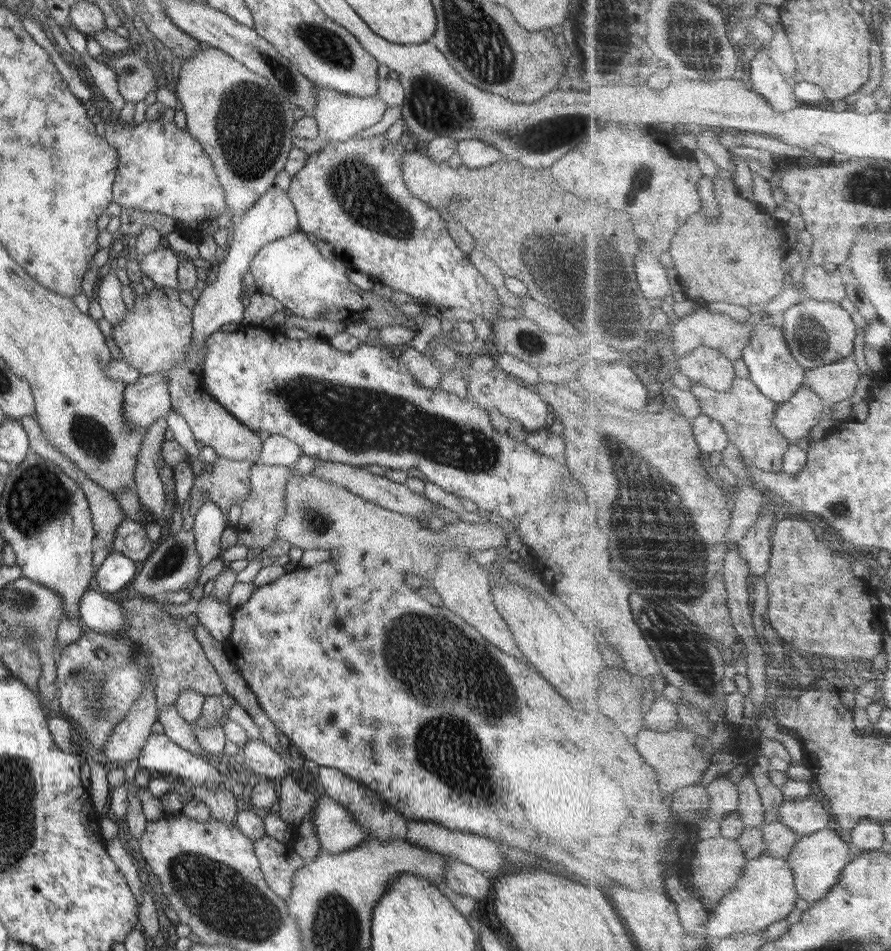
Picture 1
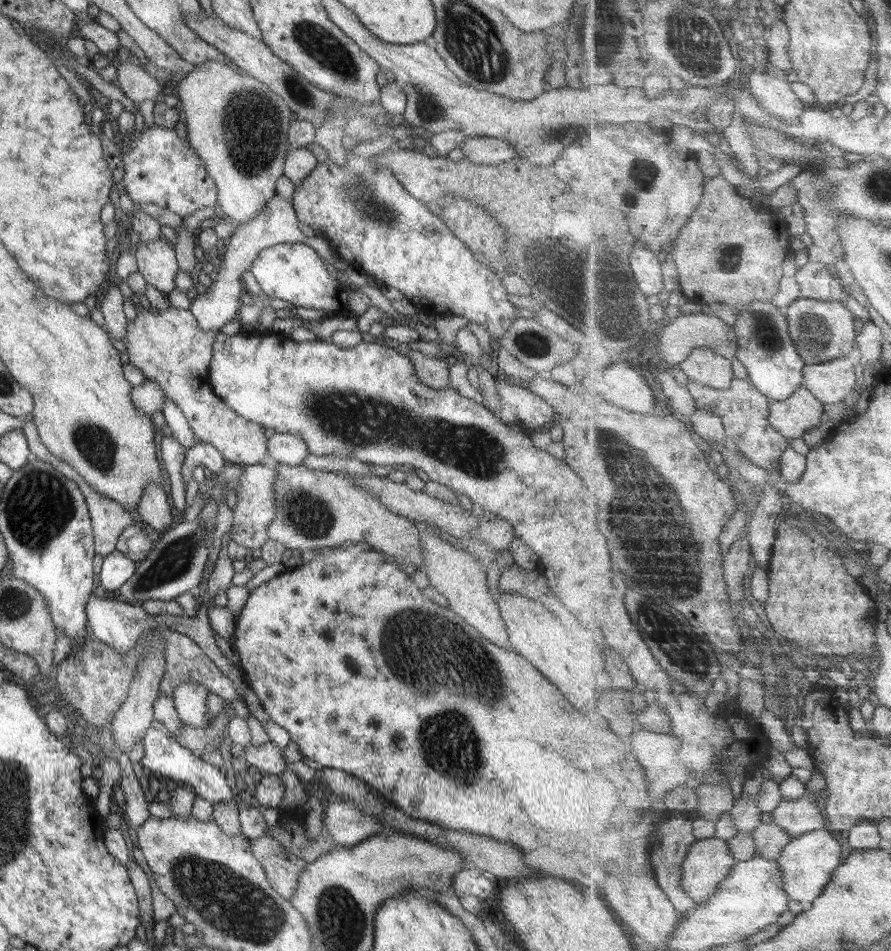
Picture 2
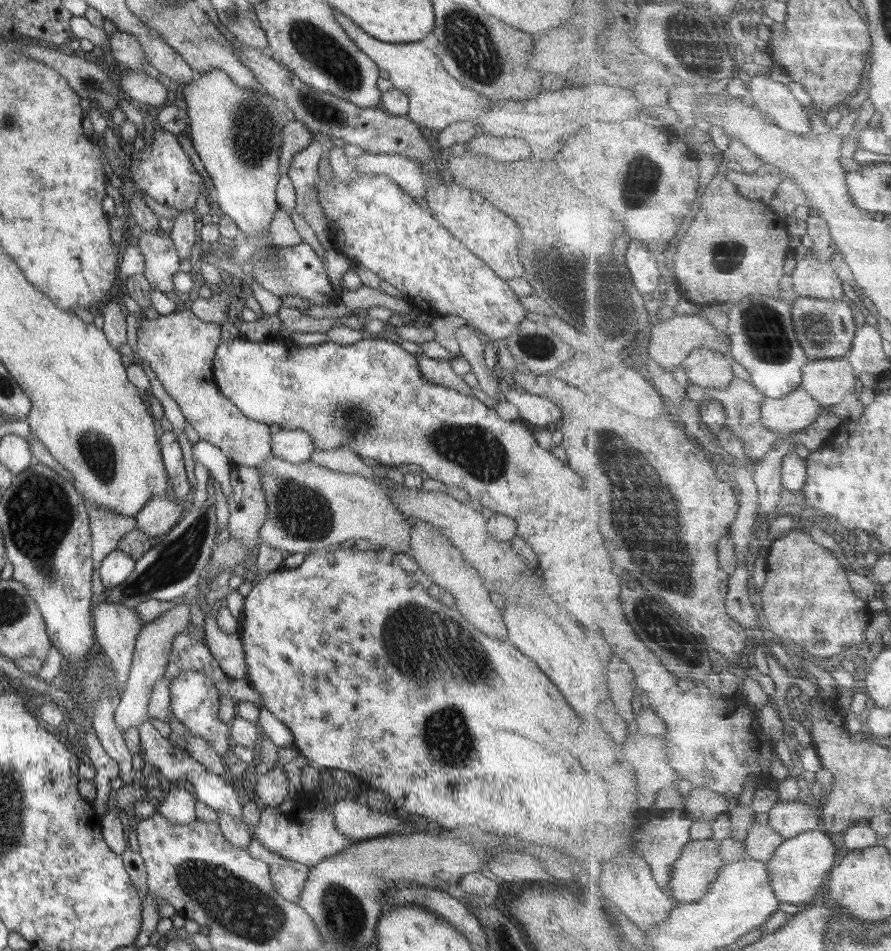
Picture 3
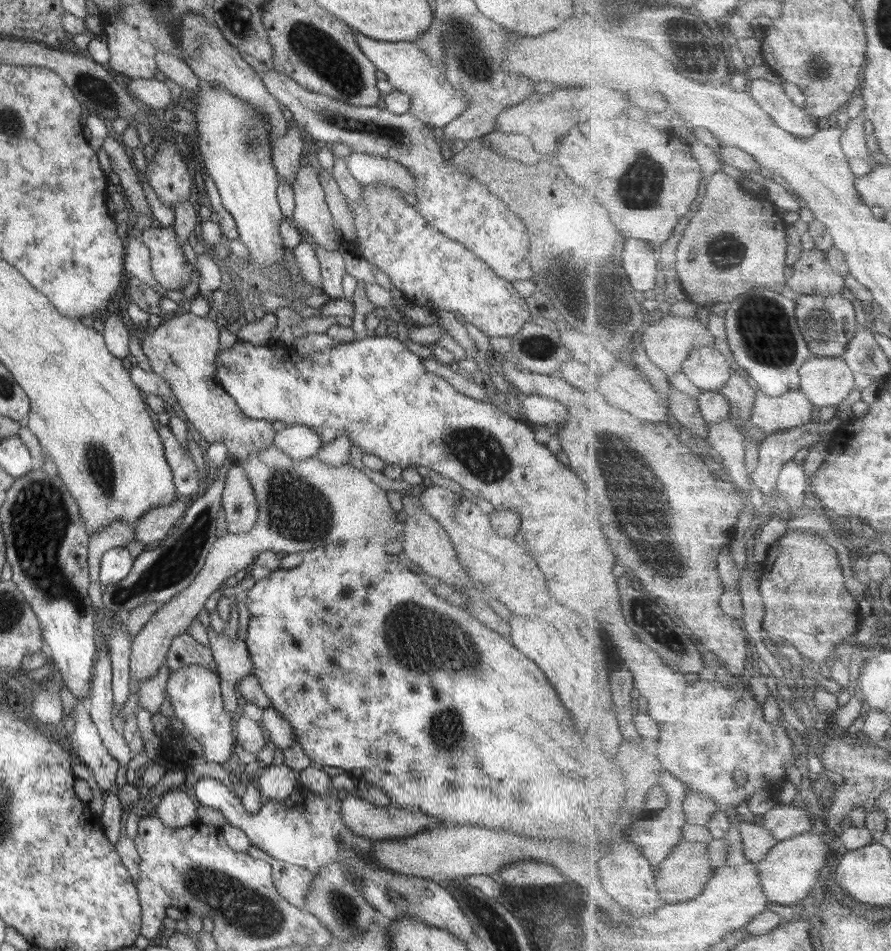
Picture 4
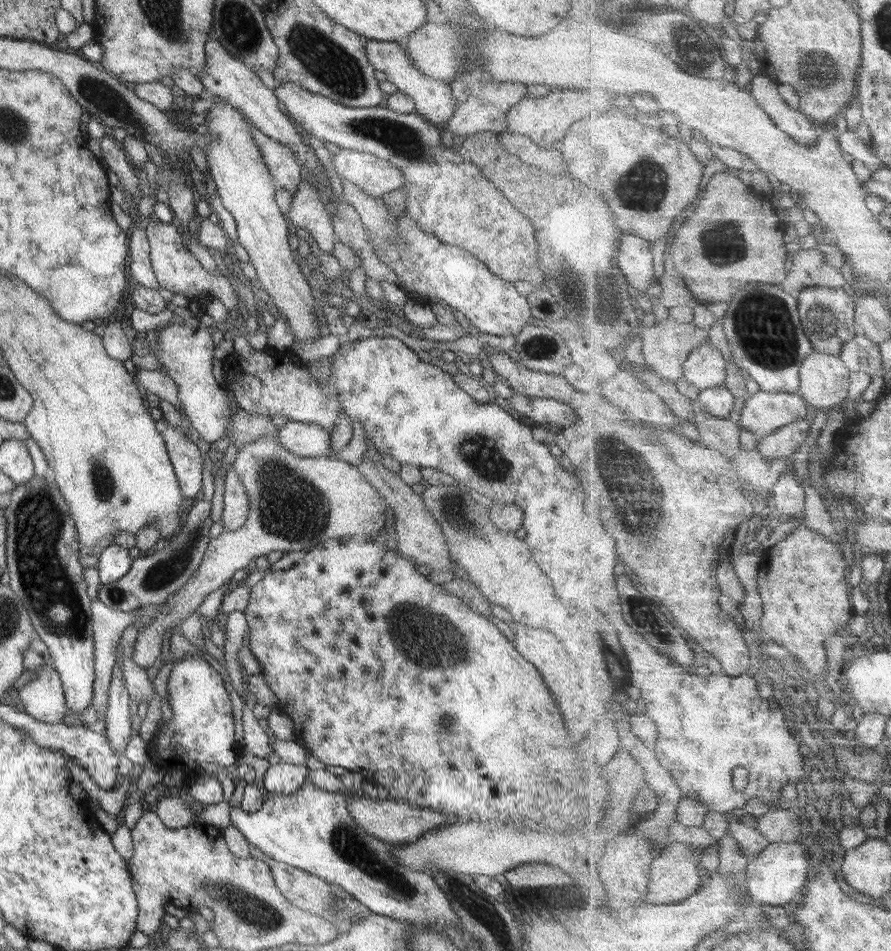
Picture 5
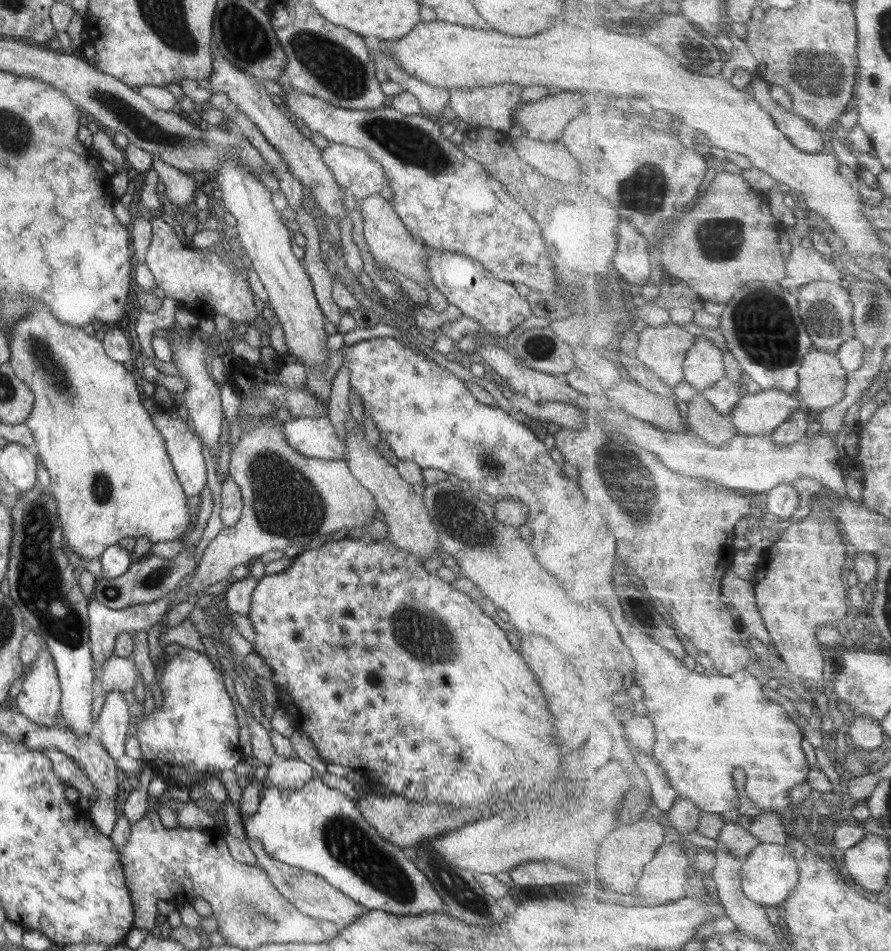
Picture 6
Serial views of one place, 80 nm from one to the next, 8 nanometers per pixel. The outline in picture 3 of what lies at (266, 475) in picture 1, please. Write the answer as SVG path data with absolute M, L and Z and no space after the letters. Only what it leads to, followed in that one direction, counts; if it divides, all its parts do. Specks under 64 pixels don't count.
M232 465L229 478L232 493L226 500L229 511L226 529L230 539L250 548L260 543L258 532L267 514L261 476L255 467Z

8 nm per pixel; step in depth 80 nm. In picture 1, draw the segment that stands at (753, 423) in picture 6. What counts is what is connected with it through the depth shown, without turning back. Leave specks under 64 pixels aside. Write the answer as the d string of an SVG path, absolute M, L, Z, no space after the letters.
M805 384L788 402L776 406L774 421L790 442L795 443L810 436L811 429L820 424L825 412L824 400Z

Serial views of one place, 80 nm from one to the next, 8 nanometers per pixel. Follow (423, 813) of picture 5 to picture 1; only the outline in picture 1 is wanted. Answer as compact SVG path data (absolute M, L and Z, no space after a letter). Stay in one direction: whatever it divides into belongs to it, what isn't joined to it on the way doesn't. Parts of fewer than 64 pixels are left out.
M331 797L317 800L315 804L311 812L311 824L320 852L339 854L355 849L361 840L368 839L367 831L363 831Z

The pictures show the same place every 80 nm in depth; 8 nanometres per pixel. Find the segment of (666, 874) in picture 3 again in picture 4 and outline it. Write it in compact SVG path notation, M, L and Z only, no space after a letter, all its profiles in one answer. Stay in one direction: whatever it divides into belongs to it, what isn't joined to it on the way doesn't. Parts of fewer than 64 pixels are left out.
M665 774L663 780L661 780L661 786L665 788L665 791L669 792L669 806L659 810L651 818L647 818L645 824L635 822L633 828L627 832L627 838L631 842L635 842L637 846L641 846L641 850L645 850L645 856L653 862L653 866L655 866L654 874L656 876L659 873L659 865L666 858L669 858L675 846L683 841L683 827L688 824L687 818L685 818L685 810L683 810L683 802L689 791L687 785L679 778Z

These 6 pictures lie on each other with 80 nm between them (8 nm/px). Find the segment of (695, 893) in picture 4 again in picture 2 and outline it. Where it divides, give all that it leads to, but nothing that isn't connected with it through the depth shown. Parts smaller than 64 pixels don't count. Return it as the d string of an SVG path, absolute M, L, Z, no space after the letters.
M697 839L683 863L681 886L698 905L706 904L737 863L727 841Z

